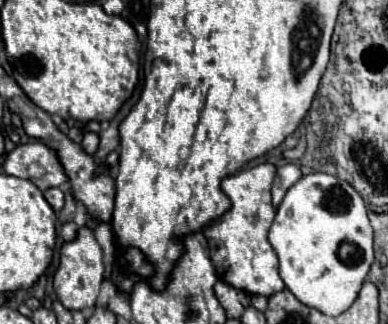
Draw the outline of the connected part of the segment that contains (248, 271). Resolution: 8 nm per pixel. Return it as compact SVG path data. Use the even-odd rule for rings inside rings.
M262 162L254 168L240 170L222 180L222 190L232 200L232 210L226 212L218 222L204 230L208 240L210 258L214 262L216 274L222 282L244 290L252 296L272 296L284 290L284 282L278 276L278 258L266 238L268 228L274 220L274 206L270 200L270 186L274 180L274 166Z

